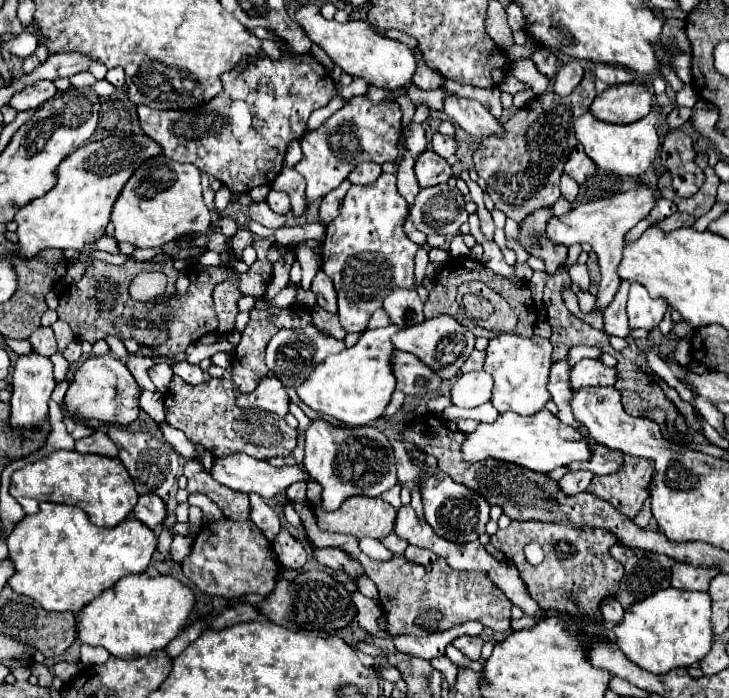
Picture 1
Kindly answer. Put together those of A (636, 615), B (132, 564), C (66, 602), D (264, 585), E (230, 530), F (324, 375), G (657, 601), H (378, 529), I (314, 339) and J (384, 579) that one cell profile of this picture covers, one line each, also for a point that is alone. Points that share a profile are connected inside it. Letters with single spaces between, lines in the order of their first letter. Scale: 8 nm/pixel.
A G
B C
D E
F
H
I
J

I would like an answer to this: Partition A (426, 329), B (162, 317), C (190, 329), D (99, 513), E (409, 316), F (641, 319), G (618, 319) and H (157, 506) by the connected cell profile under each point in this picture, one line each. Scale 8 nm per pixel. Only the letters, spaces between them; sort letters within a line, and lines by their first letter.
A
B C
D
E
F
G
H

